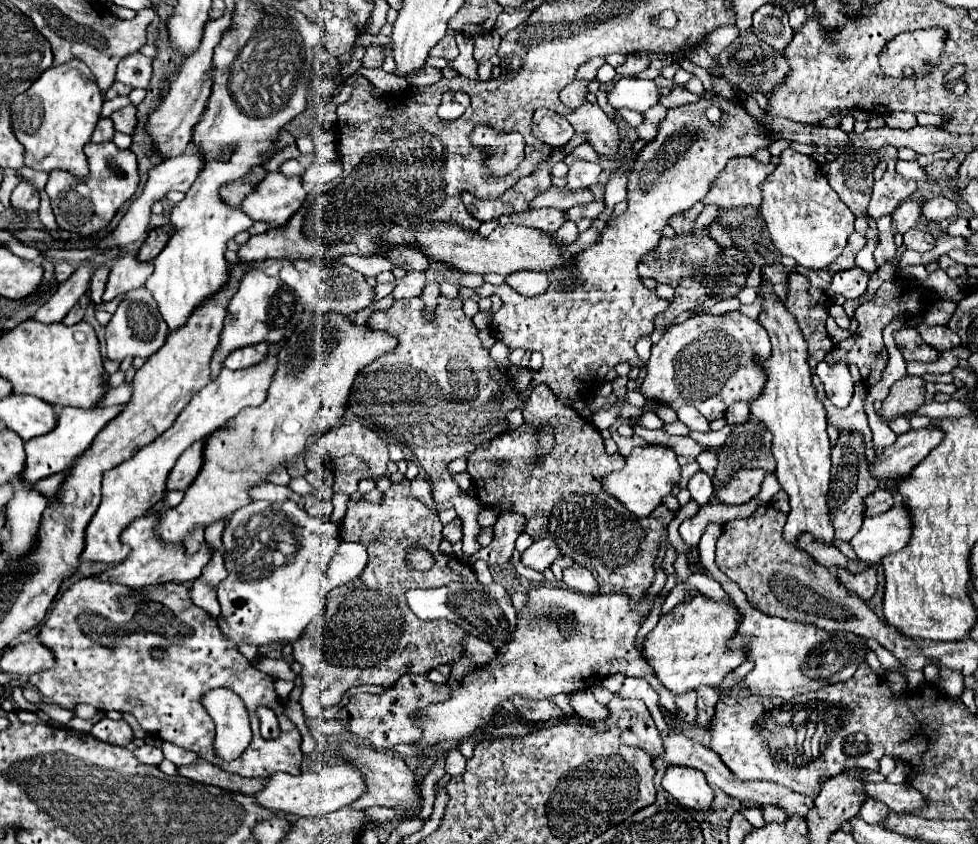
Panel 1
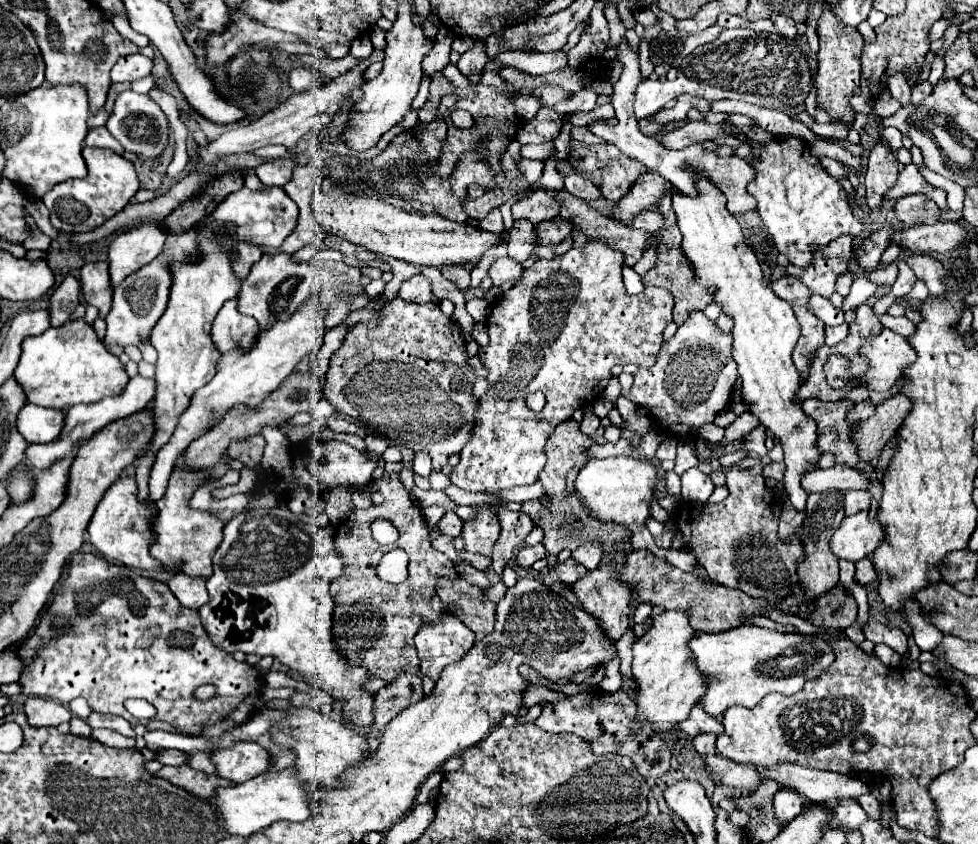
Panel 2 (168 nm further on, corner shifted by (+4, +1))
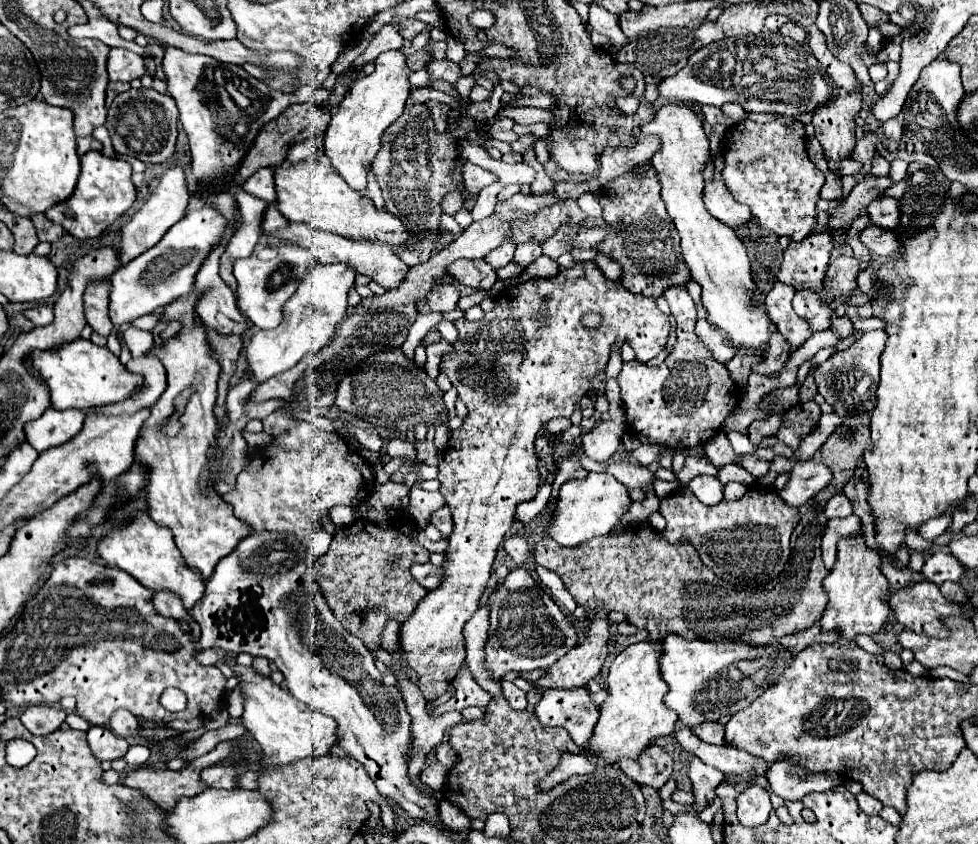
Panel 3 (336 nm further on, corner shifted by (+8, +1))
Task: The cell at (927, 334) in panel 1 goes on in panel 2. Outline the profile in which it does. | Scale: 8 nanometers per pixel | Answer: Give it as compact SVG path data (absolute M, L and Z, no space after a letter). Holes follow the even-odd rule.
M883 314L883 316L881 316L881 324L883 324L883 328L891 328L893 332L897 332L897 334L901 334L901 336L905 336L905 338L913 336L915 330L917 330L917 326L915 326L909 318L905 318L905 316L893 318L893 316L889 316L889 314Z

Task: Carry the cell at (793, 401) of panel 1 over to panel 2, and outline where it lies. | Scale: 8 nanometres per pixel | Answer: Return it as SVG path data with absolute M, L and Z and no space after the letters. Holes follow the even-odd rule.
M697 176L697 190L699 198L689 198L689 196L673 196L673 210L677 214L677 224L683 234L683 250L685 256L693 262L695 268L695 278L703 286L715 286L717 288L717 302L723 304L723 312L733 316L735 326L733 326L733 360L739 366L739 376L741 376L741 392L743 392L743 404L747 406L747 412L753 414L761 426L771 430L785 452L785 476L783 476L783 488L797 512L805 510L807 496L805 490L801 488L801 478L809 470L817 470L817 460L821 458L821 452L817 450L817 422L807 416L801 408L801 402L797 400L797 390L799 390L799 372L791 360L791 354L795 350L797 338L801 328L797 326L797 318L789 306L789 302L777 298L773 294L771 284L765 280L759 260L753 254L753 250L743 242L743 232L741 226L737 224L735 216L729 214L725 206L725 196L703 176Z

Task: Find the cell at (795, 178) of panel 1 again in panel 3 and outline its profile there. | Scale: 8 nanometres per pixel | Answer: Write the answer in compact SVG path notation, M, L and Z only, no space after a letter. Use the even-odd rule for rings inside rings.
M781 116L765 124L745 120L731 126L725 132L721 178L733 198L751 208L763 230L803 240L817 226L815 202L825 184L825 174L807 156L807 134L799 118Z

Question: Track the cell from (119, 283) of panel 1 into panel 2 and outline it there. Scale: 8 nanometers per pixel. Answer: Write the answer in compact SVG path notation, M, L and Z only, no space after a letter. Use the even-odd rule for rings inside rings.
M139 224L109 244L109 278L111 284L121 284L137 268L149 264L161 254L169 234L159 224Z

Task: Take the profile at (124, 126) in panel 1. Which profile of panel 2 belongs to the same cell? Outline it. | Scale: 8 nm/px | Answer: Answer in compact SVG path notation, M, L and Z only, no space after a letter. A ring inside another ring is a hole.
M131 90L121 92L115 100L115 108L107 120L107 130L113 138L117 138L117 142L121 142L121 146L129 152L135 152L143 158L157 158L161 156L161 152L165 150L167 144L167 136L169 136L169 122L167 116L163 114L163 110L149 98L143 94L135 94Z

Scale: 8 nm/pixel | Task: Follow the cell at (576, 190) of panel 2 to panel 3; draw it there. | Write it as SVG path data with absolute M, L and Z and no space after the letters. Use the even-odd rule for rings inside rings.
M583 194L583 196L577 200L577 204L579 204L579 208L581 208L587 216L591 216L591 218L599 218L599 216L603 214L601 204L599 204L599 200L597 200L593 194Z

